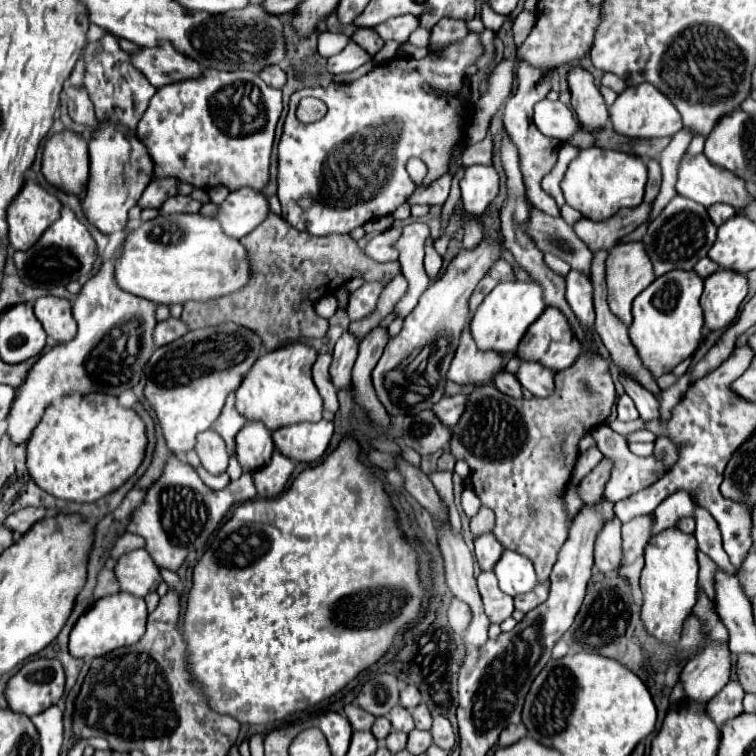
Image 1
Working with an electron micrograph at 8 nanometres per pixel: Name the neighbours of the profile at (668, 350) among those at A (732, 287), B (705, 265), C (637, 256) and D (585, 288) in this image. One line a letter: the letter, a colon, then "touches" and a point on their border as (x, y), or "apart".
A: touches (700, 304)
B: touches (698, 275)
C: touches (635, 298)
D: apart

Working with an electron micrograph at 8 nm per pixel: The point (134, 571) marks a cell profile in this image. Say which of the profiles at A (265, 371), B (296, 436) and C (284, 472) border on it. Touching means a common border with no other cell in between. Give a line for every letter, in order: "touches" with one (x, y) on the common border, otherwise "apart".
A: apart
B: apart
C: apart

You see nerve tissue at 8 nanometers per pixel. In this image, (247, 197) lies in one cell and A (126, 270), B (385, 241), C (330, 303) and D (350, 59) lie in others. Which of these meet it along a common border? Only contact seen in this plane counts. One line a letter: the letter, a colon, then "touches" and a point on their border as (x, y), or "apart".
A: touches (223, 229)
B: apart
C: apart
D: apart

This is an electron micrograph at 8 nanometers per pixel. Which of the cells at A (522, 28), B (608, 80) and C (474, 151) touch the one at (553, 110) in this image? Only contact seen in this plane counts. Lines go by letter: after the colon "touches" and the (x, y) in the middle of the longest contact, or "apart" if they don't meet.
A: apart
B: apart
C: apart

